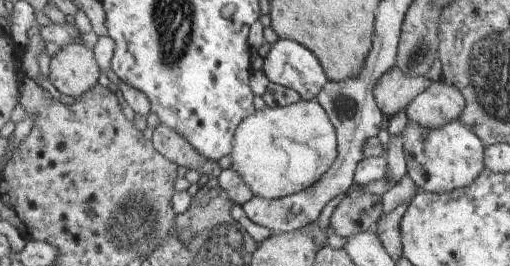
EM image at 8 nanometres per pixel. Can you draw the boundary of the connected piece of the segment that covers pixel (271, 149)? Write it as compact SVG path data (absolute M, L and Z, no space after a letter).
M303 100L289 106L256 111L248 117L234 137L232 167L252 187L255 196L284 198L317 183L337 161L338 129L323 106Z

